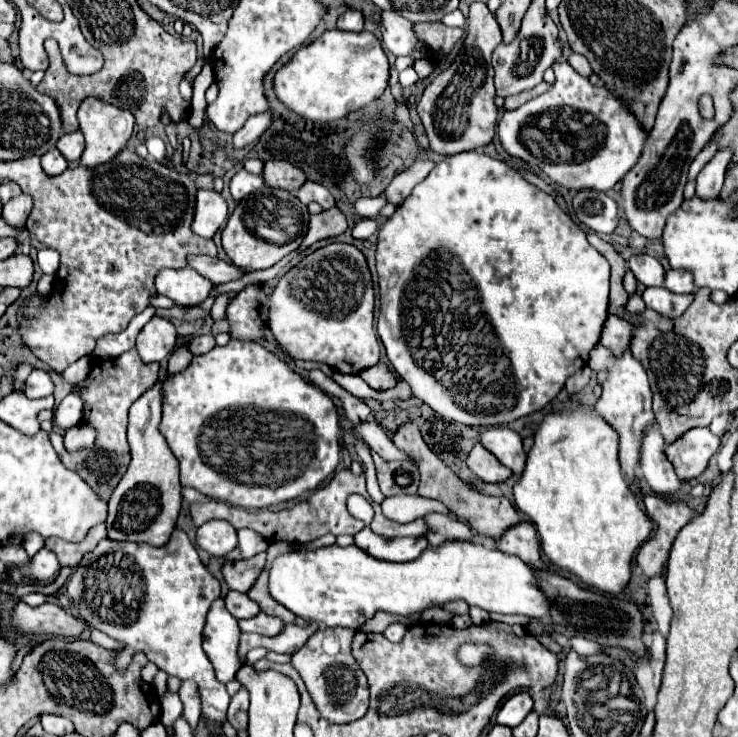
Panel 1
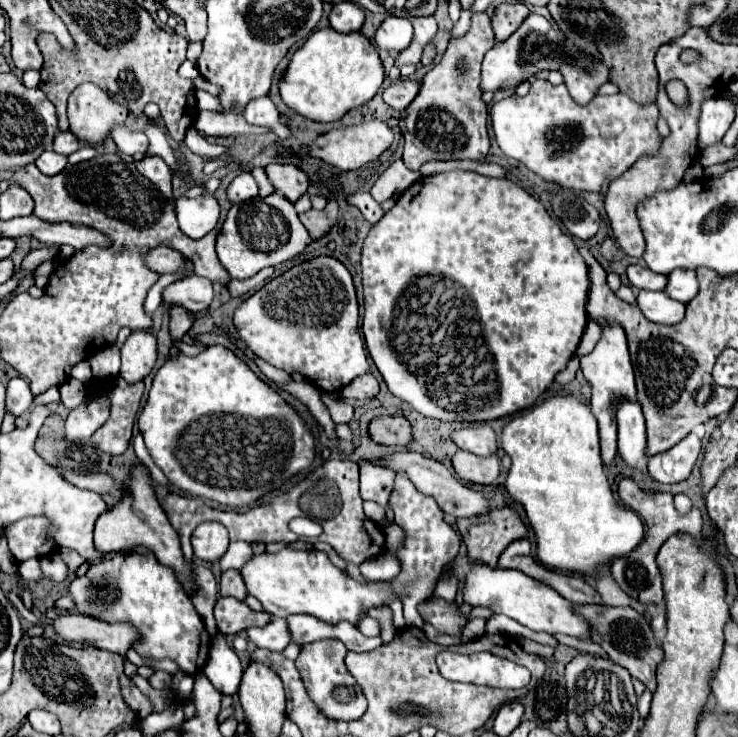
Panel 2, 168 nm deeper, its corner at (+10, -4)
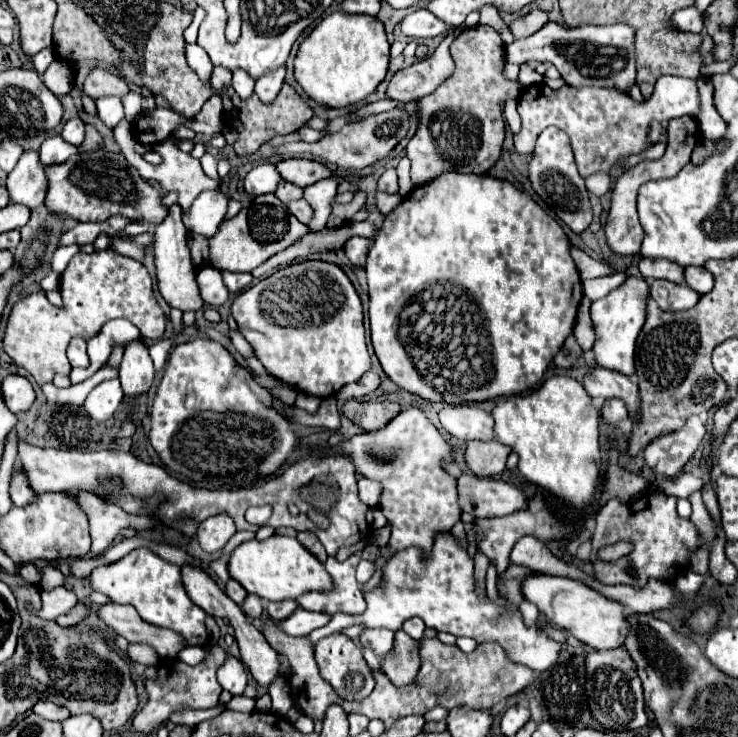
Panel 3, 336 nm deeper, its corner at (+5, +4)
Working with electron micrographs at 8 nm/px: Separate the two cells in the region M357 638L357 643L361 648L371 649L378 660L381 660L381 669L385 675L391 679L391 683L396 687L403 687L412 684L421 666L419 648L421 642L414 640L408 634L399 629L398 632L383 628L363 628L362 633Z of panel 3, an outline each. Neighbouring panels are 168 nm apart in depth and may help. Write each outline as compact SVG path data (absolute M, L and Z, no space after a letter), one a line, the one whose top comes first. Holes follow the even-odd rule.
M363 628L357 638L361 648L371 649L378 660L384 659L394 649L395 632L383 628Z
M399 629L395 632L394 649L381 659L381 669L396 687L412 684L421 666L419 648L421 642L414 640Z

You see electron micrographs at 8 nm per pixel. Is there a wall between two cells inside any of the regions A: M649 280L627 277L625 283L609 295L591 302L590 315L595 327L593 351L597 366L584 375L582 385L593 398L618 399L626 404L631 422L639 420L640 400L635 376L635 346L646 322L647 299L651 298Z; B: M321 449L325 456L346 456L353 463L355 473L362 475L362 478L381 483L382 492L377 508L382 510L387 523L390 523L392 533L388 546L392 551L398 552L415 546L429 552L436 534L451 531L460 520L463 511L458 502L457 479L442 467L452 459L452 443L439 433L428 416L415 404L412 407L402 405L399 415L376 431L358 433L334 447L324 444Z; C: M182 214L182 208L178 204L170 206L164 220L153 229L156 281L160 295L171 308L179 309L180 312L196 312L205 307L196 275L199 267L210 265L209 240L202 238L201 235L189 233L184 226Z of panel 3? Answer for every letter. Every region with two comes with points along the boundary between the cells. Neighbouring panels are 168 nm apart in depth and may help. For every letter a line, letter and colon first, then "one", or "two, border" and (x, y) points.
A: two, border (597, 366), (614, 369), (633, 378)
B: one
C: two, border (190, 233), (188, 235), (188, 248), (192, 261), (198, 267)

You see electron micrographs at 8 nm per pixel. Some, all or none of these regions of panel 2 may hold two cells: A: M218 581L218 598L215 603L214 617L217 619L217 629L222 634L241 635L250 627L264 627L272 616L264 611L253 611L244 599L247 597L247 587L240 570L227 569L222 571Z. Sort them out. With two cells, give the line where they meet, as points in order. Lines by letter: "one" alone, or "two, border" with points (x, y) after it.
A: two, border (218, 596), (233, 596), (243, 601)

